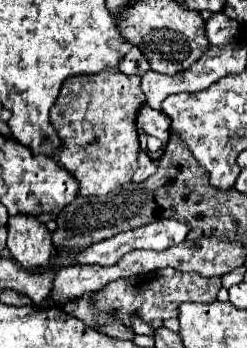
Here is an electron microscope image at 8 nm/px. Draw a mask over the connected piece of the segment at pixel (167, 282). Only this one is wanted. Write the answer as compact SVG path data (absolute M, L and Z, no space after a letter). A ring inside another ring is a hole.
M162 268L150 274L140 274L138 278L128 278L128 280L118 280L110 282L110 286L104 286L102 290L94 292L94 304L90 304L90 294L80 298L78 302L68 302L66 312L76 314L84 324L96 326L106 322L106 314L110 312L110 306L122 314L122 322L130 326L130 314L138 312L144 322L150 320L162 320L162 318L176 318L178 316L178 306L184 302L214 302L216 294L220 290L220 278L202 278L200 274L190 274L190 272L178 272L174 268Z

